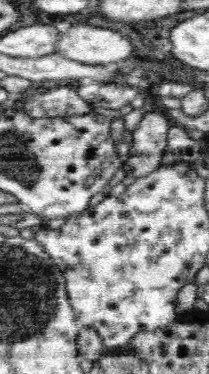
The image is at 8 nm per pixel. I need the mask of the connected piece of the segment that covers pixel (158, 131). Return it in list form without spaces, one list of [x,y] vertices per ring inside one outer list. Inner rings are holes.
[[[159,109],[147,111],[141,117],[139,125],[132,131],[132,153],[158,155],[167,148],[167,133],[172,122]]]

